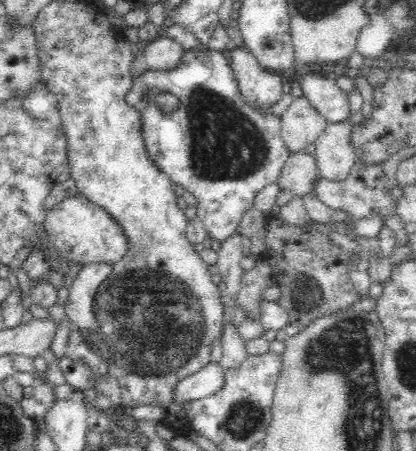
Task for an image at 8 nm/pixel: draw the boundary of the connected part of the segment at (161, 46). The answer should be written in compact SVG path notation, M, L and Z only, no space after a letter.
M161 35L154 40L143 43L140 53L143 54L146 64L148 64L149 72L170 70L180 63L184 48L177 41L166 35Z

